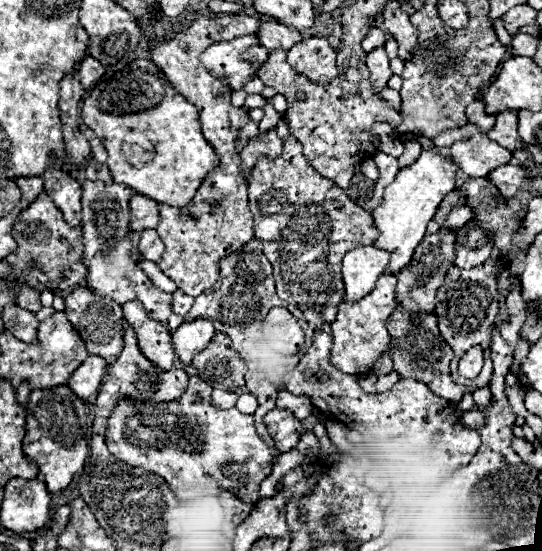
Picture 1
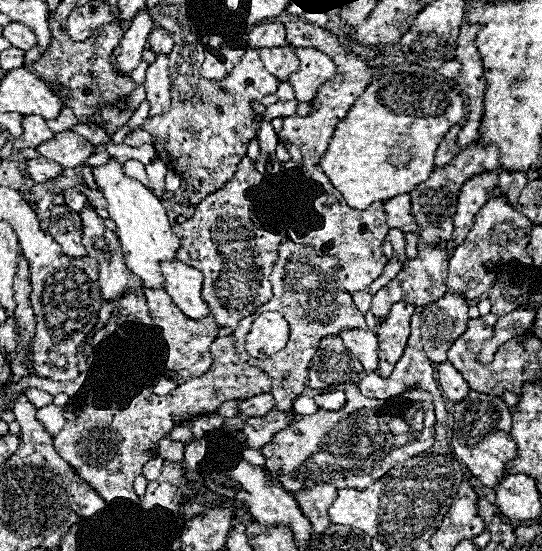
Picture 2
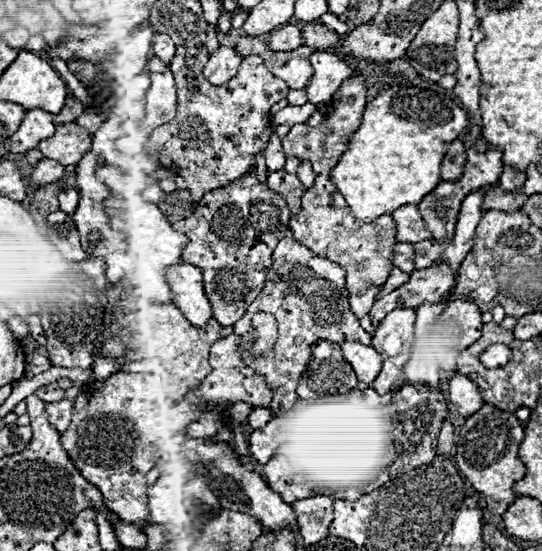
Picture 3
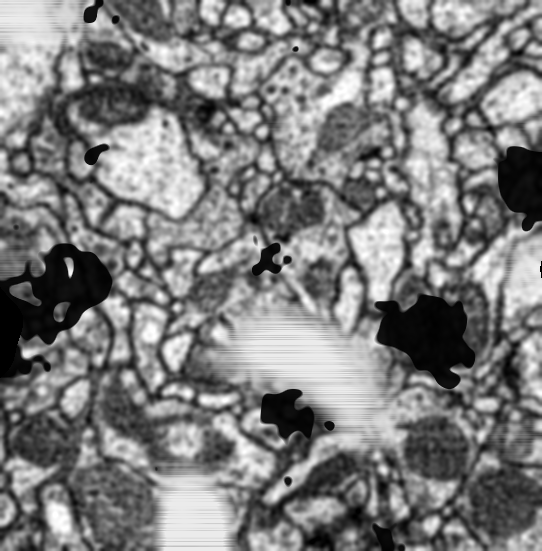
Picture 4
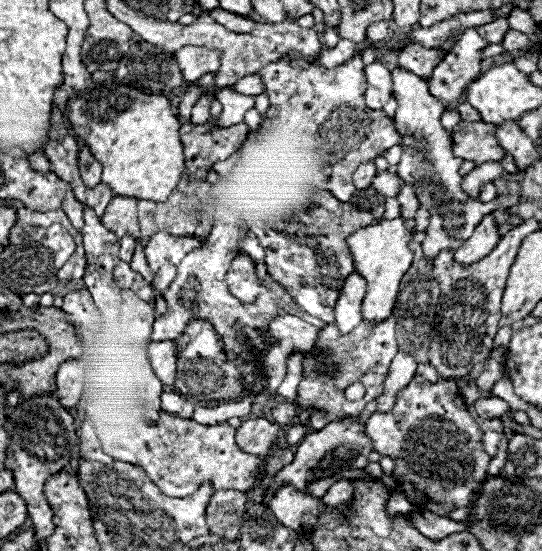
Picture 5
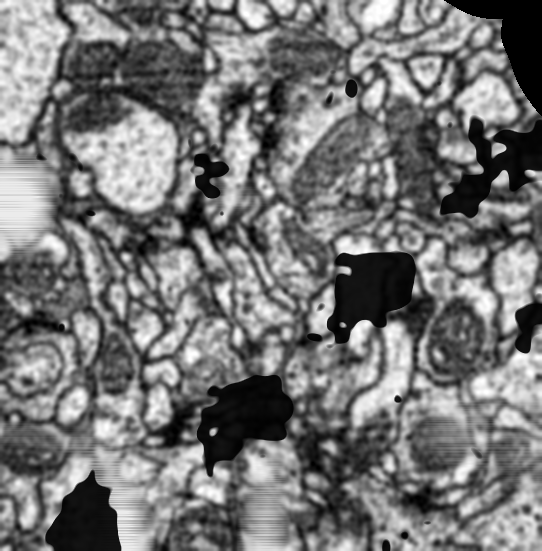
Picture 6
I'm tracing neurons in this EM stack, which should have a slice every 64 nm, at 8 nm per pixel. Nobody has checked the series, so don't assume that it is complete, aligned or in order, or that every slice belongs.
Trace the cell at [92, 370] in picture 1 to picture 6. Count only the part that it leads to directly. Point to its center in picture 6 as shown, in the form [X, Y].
[75, 403]

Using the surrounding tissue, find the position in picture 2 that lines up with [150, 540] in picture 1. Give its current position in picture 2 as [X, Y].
[398, 533]

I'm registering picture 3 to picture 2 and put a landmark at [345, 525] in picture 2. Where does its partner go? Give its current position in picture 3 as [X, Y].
[338, 538]

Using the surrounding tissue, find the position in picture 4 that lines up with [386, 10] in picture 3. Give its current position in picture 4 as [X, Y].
[160, 16]

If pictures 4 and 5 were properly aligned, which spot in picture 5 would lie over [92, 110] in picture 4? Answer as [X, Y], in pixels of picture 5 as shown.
[99, 107]

